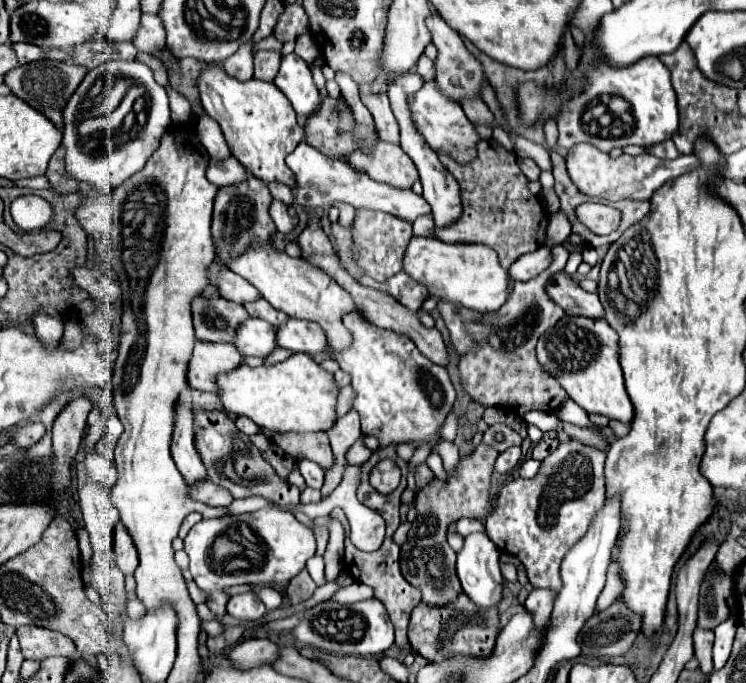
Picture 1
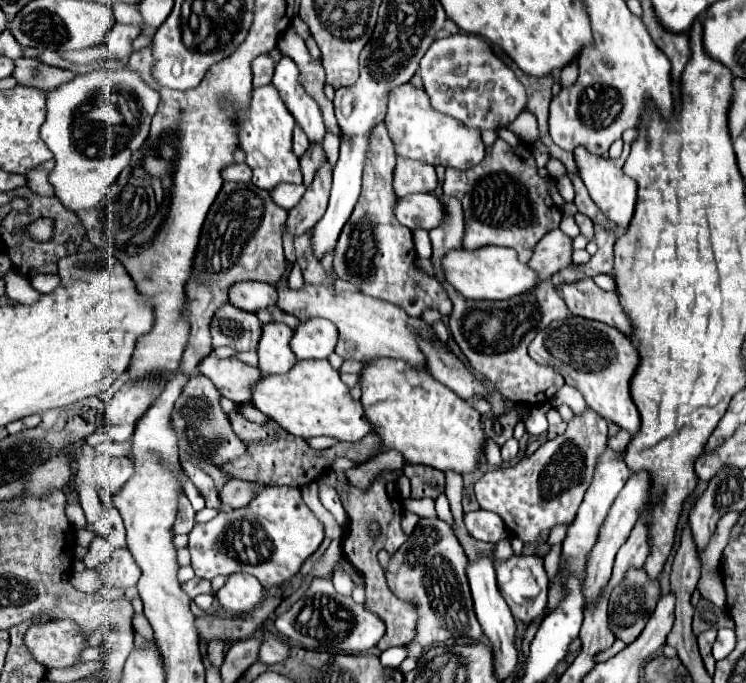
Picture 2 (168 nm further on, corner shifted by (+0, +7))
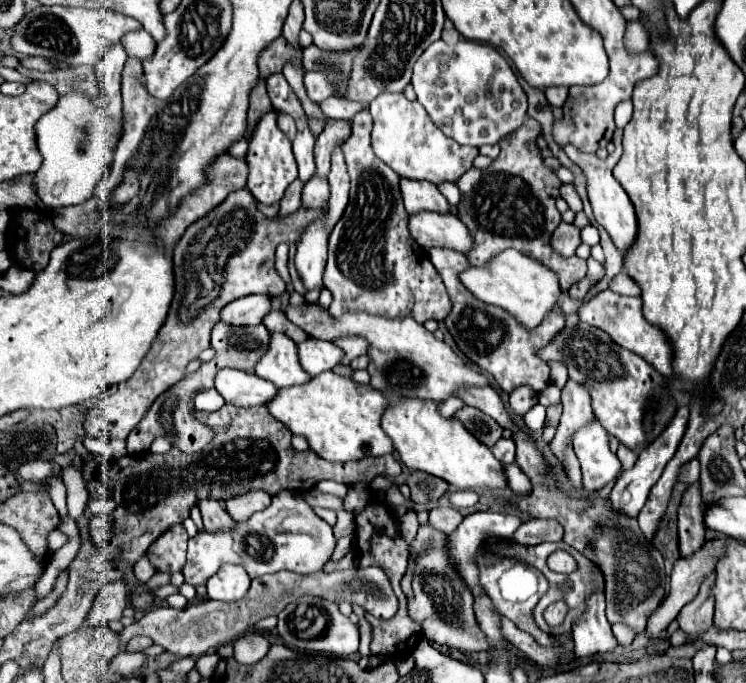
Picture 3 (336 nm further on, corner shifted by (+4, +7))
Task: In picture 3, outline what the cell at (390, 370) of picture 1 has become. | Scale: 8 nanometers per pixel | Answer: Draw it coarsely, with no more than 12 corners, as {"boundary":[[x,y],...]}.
{"boundary":[[435,401],[381,419],[411,471],[457,489],[505,489],[503,463]]}

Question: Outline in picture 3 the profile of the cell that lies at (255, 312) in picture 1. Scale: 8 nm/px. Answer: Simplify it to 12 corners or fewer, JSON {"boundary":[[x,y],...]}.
{"boundary":[[271,309],[263,325],[271,333],[283,333],[295,343],[309,339],[281,309]]}

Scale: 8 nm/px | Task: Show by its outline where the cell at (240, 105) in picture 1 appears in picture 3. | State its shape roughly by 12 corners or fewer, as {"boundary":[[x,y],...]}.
{"boundary":[[275,113],[249,141],[247,189],[275,205],[297,179],[291,141]]}

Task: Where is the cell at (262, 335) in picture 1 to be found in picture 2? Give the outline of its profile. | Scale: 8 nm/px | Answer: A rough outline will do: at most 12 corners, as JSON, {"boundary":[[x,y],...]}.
{"boundary":[[263,323],[257,343],[265,375],[287,373],[295,365],[289,349],[293,329]]}

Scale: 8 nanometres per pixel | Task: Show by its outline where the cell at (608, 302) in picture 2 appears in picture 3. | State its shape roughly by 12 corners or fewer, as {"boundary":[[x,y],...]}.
{"boundary":[[613,291],[581,305],[579,319],[609,333],[673,379],[673,347],[643,317],[639,297]]}

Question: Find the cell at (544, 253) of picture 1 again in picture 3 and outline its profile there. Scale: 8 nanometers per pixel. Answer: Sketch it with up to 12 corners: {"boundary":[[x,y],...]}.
{"boundary":[[561,223],[551,237],[553,249],[575,255],[581,229]]}

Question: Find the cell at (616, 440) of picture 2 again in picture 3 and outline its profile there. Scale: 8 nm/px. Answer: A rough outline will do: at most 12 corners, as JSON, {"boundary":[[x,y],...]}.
{"boundary":[[619,445],[619,457],[623,469],[631,469],[637,461],[637,453]]}

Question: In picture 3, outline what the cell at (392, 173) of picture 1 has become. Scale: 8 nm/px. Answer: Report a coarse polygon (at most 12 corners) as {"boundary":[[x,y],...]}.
{"boundary":[[401,179],[409,215],[449,213],[433,183]]}

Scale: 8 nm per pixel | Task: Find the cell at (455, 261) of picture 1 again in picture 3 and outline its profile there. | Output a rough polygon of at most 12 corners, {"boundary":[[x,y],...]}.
{"boundary":[[513,249],[461,283],[479,301],[541,325],[561,287],[555,271]]}

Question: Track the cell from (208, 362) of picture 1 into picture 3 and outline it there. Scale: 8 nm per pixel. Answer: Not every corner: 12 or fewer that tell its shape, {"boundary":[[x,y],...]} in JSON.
{"boundary":[[221,369],[215,389],[237,407],[267,405],[273,383],[237,369]]}

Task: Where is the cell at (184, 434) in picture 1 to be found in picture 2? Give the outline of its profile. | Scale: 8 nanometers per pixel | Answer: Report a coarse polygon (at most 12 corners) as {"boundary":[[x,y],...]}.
{"boundary":[[189,459],[181,461],[207,507],[219,507],[213,479]]}

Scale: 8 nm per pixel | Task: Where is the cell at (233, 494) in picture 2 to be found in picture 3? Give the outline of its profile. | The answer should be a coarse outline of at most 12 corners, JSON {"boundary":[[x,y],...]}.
{"boundary":[[265,491],[229,499],[225,507],[235,521],[269,507]]}

